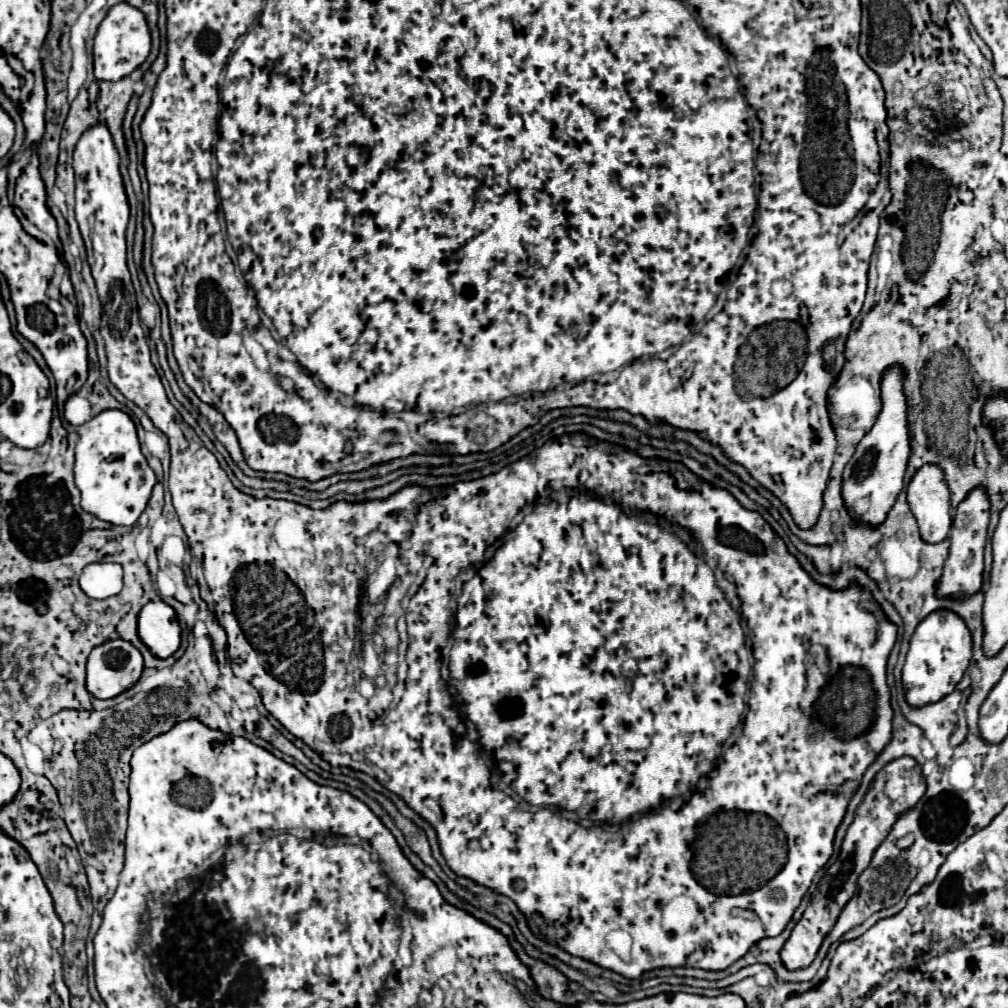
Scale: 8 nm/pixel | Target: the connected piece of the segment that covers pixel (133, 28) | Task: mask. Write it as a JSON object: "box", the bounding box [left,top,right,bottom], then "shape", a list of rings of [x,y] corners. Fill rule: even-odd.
{"box":[92,3,152,82],"shape":[[[128,3],[114,5],[108,11],[106,19],[102,21],[94,39],[92,53],[94,53],[93,68],[96,80],[115,82],[131,74],[136,67],[140,67],[146,61],[150,53],[150,45],[152,45],[152,37],[144,13]]]}

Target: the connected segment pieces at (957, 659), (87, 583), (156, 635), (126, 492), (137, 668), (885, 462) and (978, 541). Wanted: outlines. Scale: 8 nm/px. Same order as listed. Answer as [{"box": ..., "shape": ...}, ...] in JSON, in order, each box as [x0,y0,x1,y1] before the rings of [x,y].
[{"box":[902,609,972,707],"shape":[[[938,609],[930,613],[914,631],[910,639],[910,649],[902,669],[902,683],[906,689],[906,699],[914,707],[922,707],[940,701],[954,691],[954,685],[962,679],[968,663],[972,659],[972,637],[960,615],[948,609]]]},{"box":[80,563,122,599],"shape":[[[90,563],[80,575],[82,591],[92,599],[106,599],[122,591],[122,567],[118,563]]]},{"box":[138,599,180,657],"shape":[[[160,599],[150,601],[138,615],[138,635],[156,657],[170,657],[180,647],[180,625],[176,611]]]},{"box":[68,409,156,525],"shape":[[[112,409],[112,413],[108,413],[108,421],[92,419],[68,429],[76,431],[80,437],[76,443],[74,475],[76,487],[82,493],[82,509],[112,525],[134,525],[146,509],[156,475],[140,451],[136,425],[130,415],[120,409]]]},{"box":[86,639,144,699],"shape":[[[124,639],[106,641],[98,647],[94,647],[90,657],[88,657],[86,687],[94,697],[110,699],[110,697],[116,697],[116,695],[124,693],[126,689],[130,689],[140,679],[142,669],[144,669],[144,657],[132,643],[128,643]]]},{"box":[842,365,910,525],"shape":[[[890,365],[882,373],[880,381],[880,397],[882,397],[882,411],[874,427],[862,437],[856,447],[856,453],[848,461],[844,469],[844,485],[842,495],[848,509],[854,513],[856,519],[866,521],[870,525],[880,525],[886,519],[886,513],[892,509],[898,493],[902,491],[904,471],[910,457],[910,423],[908,423],[908,405],[904,395],[904,369],[900,365]]]},{"box":[938,487,990,597],"shape":[[[974,487],[968,491],[964,501],[956,507],[956,515],[950,529],[950,557],[946,559],[946,569],[942,573],[942,581],[938,581],[940,597],[966,597],[966,593],[974,593],[974,589],[982,587],[982,557],[986,545],[986,531],[990,523],[990,499],[986,487]]]}]

